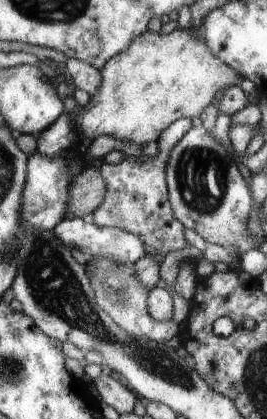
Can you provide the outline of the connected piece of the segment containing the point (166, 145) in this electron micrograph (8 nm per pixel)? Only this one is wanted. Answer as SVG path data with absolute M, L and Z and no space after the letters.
M180 118L161 133L157 156L128 157L119 164L99 162L98 171L106 184L104 201L91 214L94 224L118 228L141 237L145 252L155 256L161 263L170 251L183 249L187 245L184 226L175 218L168 199L166 166L171 149L183 138L193 123Z

